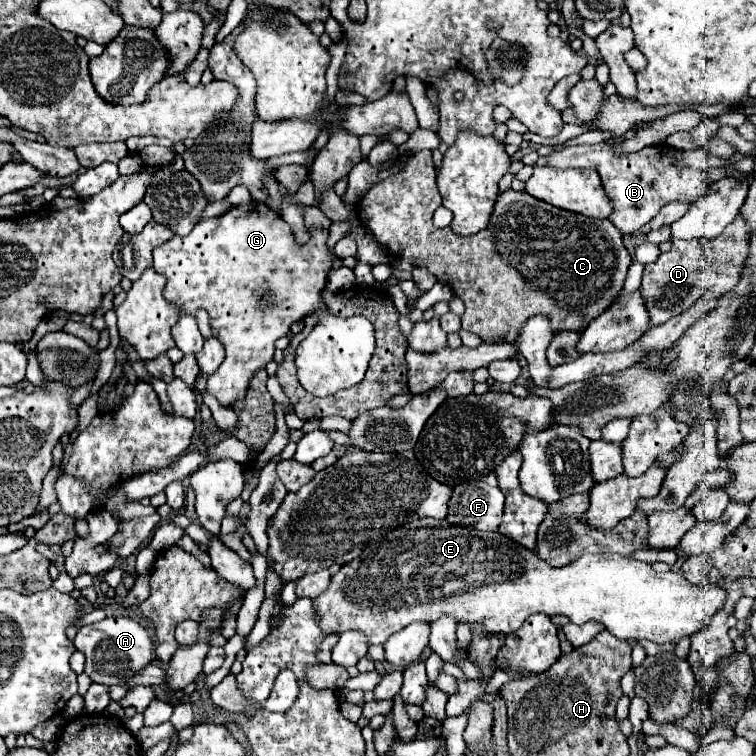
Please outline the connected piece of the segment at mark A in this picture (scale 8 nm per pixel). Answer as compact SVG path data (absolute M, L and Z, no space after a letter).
M106 617L98 623L80 627L74 637L74 645L86 655L86 675L94 683L102 685L126 685L134 673L156 659L152 633L128 617Z

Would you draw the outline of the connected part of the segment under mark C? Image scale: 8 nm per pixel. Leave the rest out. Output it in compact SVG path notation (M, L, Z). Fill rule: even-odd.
M422 149L408 157L404 169L374 183L358 203L360 221L368 227L374 239L392 255L404 257L416 267L424 265L440 283L448 285L466 305L462 329L480 335L488 343L514 343L518 331L532 315L546 315L554 335L562 331L582 333L612 305L616 293L622 291L626 271L632 263L632 257L622 243L622 233L608 219L590 219L580 213L558 209L526 191L508 189L498 193L488 227L468 237L456 235L450 227L438 229L432 223L436 209L438 187L430 149Z

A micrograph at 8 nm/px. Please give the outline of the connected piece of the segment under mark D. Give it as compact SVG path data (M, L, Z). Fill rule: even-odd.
M738 215L724 231L720 237L716 239L672 239L672 249L666 253L660 253L658 261L648 263L642 275L642 293L646 297L646 305L648 305L648 313L650 313L650 323L652 325L662 325L666 323L670 317L676 317L680 313L684 313L686 309L690 309L700 297L704 297L706 301L710 299L718 299L722 295L726 295L730 289L734 289L734 285L738 283L742 269L746 265L748 259L748 247L750 247L750 229L746 225L746 219L742 215Z

